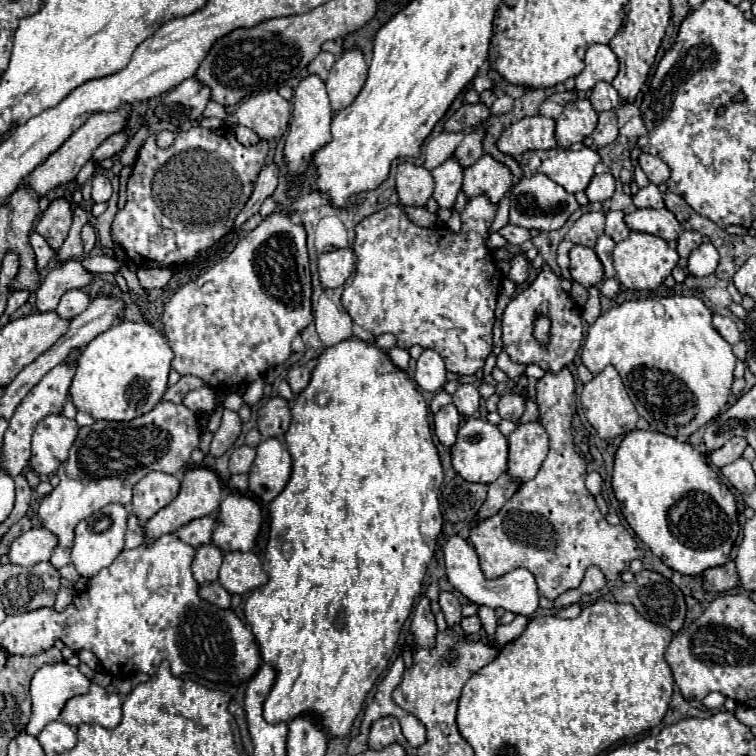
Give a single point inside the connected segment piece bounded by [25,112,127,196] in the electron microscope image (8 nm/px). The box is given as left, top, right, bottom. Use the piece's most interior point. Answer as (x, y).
(61, 167)

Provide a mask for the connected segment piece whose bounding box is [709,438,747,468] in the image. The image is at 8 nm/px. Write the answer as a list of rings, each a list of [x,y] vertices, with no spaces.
[[[731,438],[731,440],[729,440],[729,442],[725,442],[721,448],[717,448],[717,450],[713,450],[713,452],[709,452],[709,460],[711,460],[715,466],[723,468],[725,464],[735,462],[735,460],[743,454],[745,446],[747,446],[745,438]]]

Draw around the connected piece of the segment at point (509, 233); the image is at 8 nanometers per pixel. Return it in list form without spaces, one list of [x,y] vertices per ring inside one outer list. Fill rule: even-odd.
[[[503,226],[503,228],[499,230],[499,234],[501,234],[509,244],[515,244],[515,246],[521,246],[523,242],[531,240],[529,230],[519,228],[519,226]]]

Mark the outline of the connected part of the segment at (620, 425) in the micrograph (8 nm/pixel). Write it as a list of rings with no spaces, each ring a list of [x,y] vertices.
[[[607,366],[603,372],[599,372],[591,382],[587,382],[583,386],[581,392],[581,406],[585,410],[585,418],[589,420],[589,424],[597,430],[599,438],[615,438],[621,434],[629,434],[631,430],[635,430],[635,424],[639,420],[637,410],[621,382],[621,376],[617,374],[617,370],[613,366]]]

